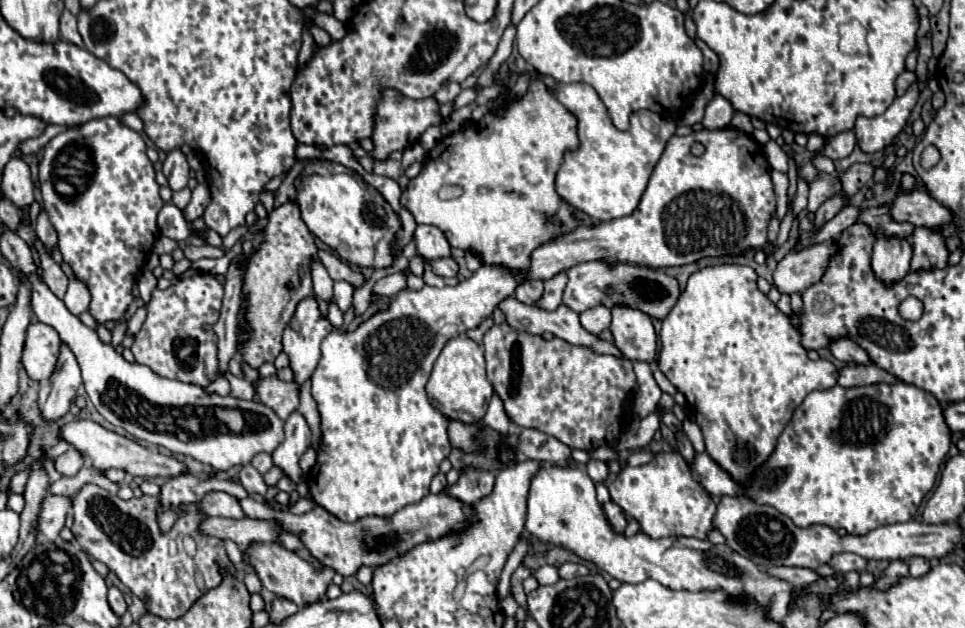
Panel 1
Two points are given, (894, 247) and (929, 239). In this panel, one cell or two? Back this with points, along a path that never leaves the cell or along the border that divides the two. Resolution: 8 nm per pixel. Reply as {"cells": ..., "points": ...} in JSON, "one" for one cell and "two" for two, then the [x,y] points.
{"cells":"two","points":[[908,238],[909,241],[911,241],[911,245],[913,246],[911,271]]}

